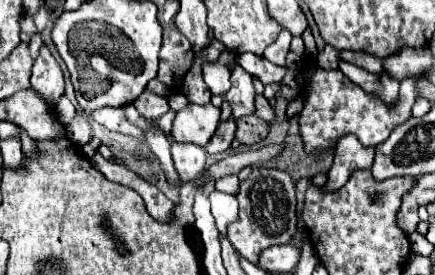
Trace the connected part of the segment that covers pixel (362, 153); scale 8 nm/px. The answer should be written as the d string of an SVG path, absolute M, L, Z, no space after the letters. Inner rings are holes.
M353 135L341 137L335 147L335 161L331 171L327 173L327 183L321 187L323 191L341 189L355 169L369 169L373 165L375 149L363 147Z

